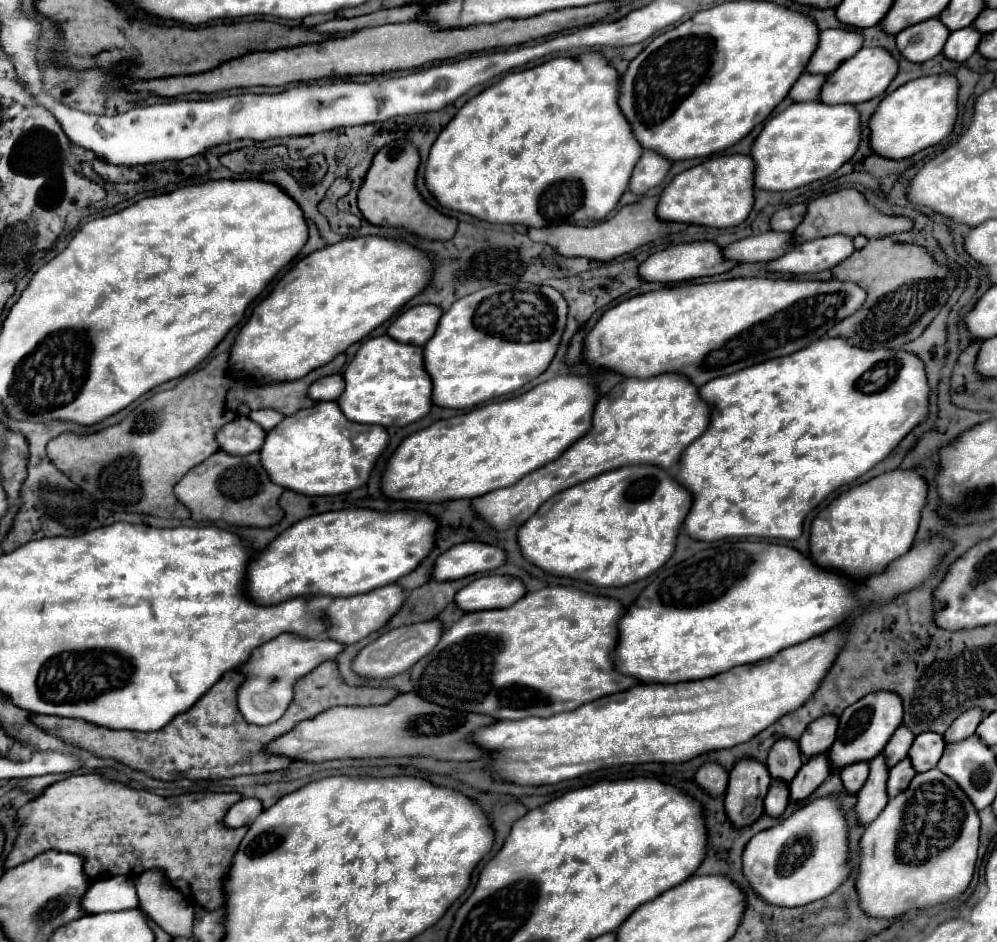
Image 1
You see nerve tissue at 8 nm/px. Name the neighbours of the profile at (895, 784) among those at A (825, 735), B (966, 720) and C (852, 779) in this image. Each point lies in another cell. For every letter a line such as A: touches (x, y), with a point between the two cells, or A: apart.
A: apart
B: apart
C: apart

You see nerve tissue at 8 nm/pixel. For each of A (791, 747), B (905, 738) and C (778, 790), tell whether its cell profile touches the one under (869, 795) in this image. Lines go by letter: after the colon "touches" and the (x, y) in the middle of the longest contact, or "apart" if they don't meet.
A: apart
B: touches (884, 761)
C: apart

